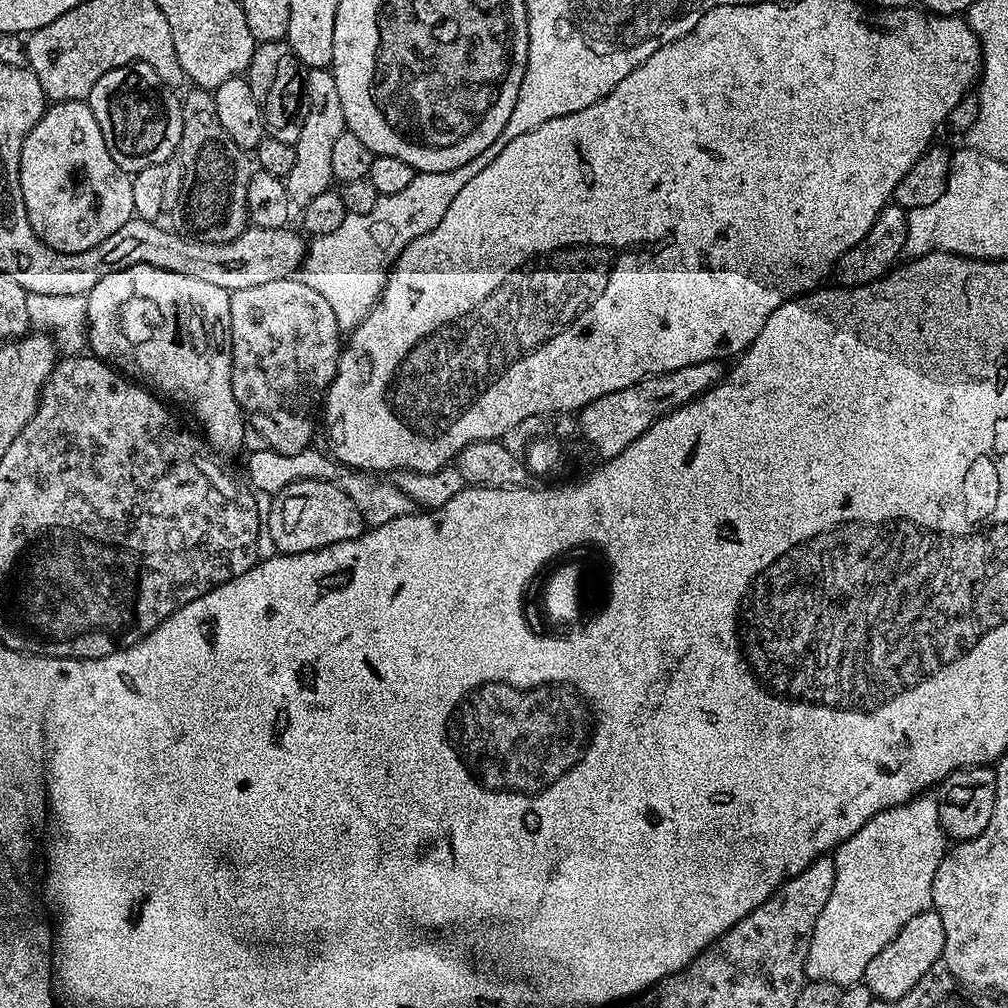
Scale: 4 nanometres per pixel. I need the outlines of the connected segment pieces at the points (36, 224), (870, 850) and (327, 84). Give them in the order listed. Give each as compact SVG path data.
M82 100L56 102L45 111L44 116L26 134L20 154L20 185L22 202L34 234L48 248L59 252L81 252L106 242L114 230L122 230L126 222L134 219L132 178L110 158L106 150L106 138L98 130L98 118Z
M921 794L913 796L904 804L882 810L858 830L846 842L842 842L834 853L836 869L834 870L834 890L822 914L818 914L816 925L810 938L810 950L806 958L804 975L808 980L834 982L842 989L852 984L861 983L866 974L866 966L874 959L874 954L886 946L918 914L932 908L932 887L934 874L946 851L946 837L938 822L938 802L935 795Z
M328 68L307 69L304 78L304 89L308 99L306 122L302 122L302 134L294 146L294 167L286 177L288 199L293 205L303 206L310 198L329 191L334 181L330 170L330 161L334 141L346 131L342 114L342 98L338 98L338 82L332 77Z

